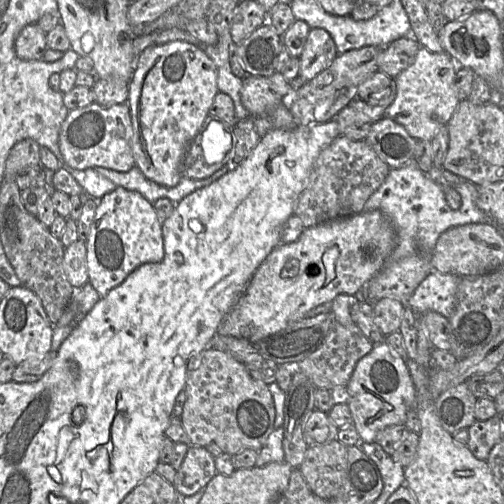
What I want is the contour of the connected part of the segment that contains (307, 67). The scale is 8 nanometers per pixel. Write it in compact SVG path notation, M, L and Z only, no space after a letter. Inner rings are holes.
M311 28L300 55L299 76L310 81L328 68L338 55L330 34L322 28Z

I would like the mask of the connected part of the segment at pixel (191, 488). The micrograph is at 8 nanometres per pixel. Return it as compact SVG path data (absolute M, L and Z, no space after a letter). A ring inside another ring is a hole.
M190 445L172 483L177 493L185 497L204 489L216 474L214 460L205 447Z

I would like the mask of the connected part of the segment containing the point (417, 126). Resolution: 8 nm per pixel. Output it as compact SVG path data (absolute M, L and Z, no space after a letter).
M421 46L414 61L394 78L396 96L383 117L402 125L416 140L431 141L437 130L447 125L460 102L454 87L457 67L447 53L433 53Z

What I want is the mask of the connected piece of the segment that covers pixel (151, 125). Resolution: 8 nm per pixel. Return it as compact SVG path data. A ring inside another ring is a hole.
M175 40L147 47L137 59L129 83L128 106L133 125L132 152L136 167L150 180L164 187L174 187L182 179L182 164L190 143L210 117L210 108L219 92L217 68L199 45Z

